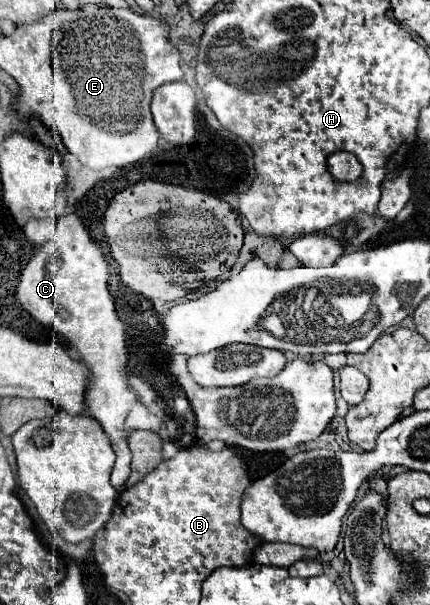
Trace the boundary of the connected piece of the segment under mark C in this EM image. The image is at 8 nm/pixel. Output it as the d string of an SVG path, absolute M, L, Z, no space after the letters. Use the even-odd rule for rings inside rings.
M75 212L57 220L53 242L41 246L41 250L25 266L21 282L17 286L17 300L35 320L65 336L79 352L79 360L91 368L93 376L85 396L87 414L91 414L103 426L105 434L111 440L111 448L117 454L111 484L117 492L123 492L125 480L131 472L131 450L127 446L129 432L161 428L163 420L149 414L149 410L135 398L135 394L127 386L125 326L117 318L115 304L107 290L109 264L105 262L101 248L91 240L81 218Z

